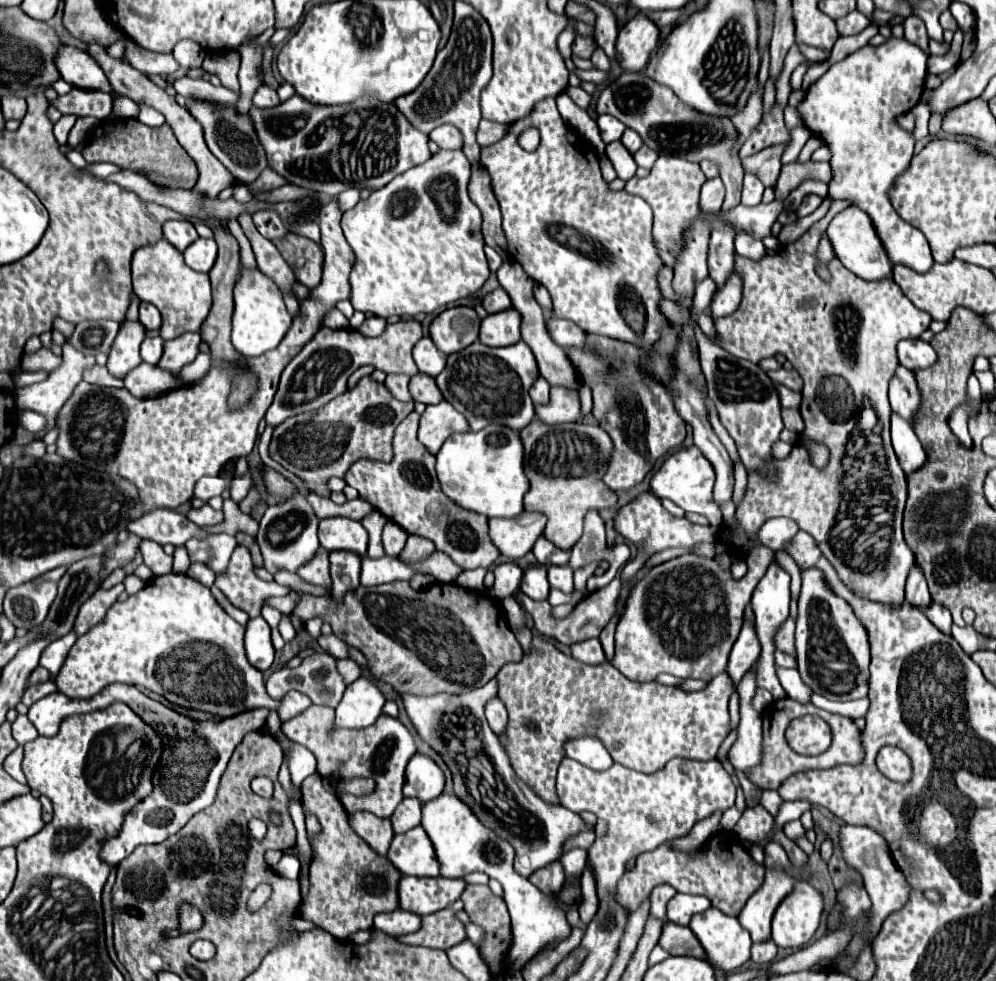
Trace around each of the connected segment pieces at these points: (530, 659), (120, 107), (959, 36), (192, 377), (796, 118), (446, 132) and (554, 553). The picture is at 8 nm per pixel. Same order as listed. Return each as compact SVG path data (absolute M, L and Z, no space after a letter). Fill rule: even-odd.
M533 635L531 649L527 655L523 655L517 663L507 663L499 673L499 699L507 707L509 713L509 725L507 733L501 737L501 743L505 743L505 749L509 751L509 759L513 761L515 773L537 791L537 795L543 795L545 801L557 803L555 795L555 775L557 767L563 759L563 743L567 739L575 739L581 735L597 735L605 747L609 749L613 761L641 771L641 773L653 773L659 771L669 759L673 757L685 757L685 759L715 759L721 743L727 739L731 729L731 715L729 715L729 697L733 693L733 681L727 673L717 675L703 691L683 691L679 687L661 685L657 681L651 683L639 683L627 679L623 673L619 673L611 663L601 665L587 665L571 655L561 653L549 639L541 635ZM601 707L601 711L609 711L601 723L593 719L593 711Z
M119 96L113 102L113 111L120 118L137 118L139 106L126 96Z
M960 29L956 30L951 41L951 49L944 56L934 59L934 55L928 57L928 73L939 75L956 67L960 63L960 54L963 44L964 33Z
M199 353L199 355L195 357L195 361L189 363L187 369L183 369L183 371L179 373L179 377L183 379L183 383L189 385L189 383L195 383L197 379L201 379L201 375L205 375L205 371L209 369L209 361L211 361L211 357L209 357L207 353Z
M785 107L785 125L787 125L787 129L789 131L793 131L797 125L801 125L803 121L801 121L801 115L799 115L799 111L795 109L795 107Z
M439 125L429 133L429 139L435 141L441 149L463 149L463 135L455 125Z
M543 535L537 539L537 543L533 547L533 553L535 553L537 561L543 563L543 565L567 565L569 563L569 551L563 551L559 547L555 547Z

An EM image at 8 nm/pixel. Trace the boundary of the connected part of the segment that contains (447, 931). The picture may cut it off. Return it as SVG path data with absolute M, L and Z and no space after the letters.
M451 907L425 915L419 931L397 937L397 941L405 945L423 945L423 947L433 947L433 949L443 949L443 951L463 943L465 939L467 939L465 925L457 919Z

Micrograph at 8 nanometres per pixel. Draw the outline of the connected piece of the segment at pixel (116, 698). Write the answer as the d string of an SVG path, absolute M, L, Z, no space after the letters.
M119 683L119 685L109 685L105 691L101 691L93 699L69 701L61 693L51 693L29 707L29 719L37 727L39 735L53 737L59 731L61 721L67 719L69 715L85 715L91 711L101 711L113 703L129 705L135 713L141 715L141 719L145 719L145 723L157 727L157 731L161 731L161 735L165 739L165 751L163 751L161 767L157 769L157 775L153 775L153 795L149 795L149 799L141 801L139 807L135 807L131 811L131 815L125 821L125 827L121 827L119 835L113 839L107 839L105 847L101 849L101 857L109 865L121 863L139 845L151 845L151 843L161 843L161 841L169 839L195 813L209 807L215 801L219 779L233 755L233 749L241 743L241 739L249 731L263 729L267 723L267 717L269 717L269 709L257 709L257 711L245 711L241 715L235 715L233 719L225 719L225 723L213 723L213 721L195 723L195 721L175 713L173 709L149 699L139 689Z

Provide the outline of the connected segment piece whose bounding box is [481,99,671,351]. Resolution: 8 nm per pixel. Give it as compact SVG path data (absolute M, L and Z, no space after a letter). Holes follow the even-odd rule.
M545 99L545 103L539 103L537 111L533 111L529 119L519 119L517 123L511 123L505 139L481 149L481 165L489 171L495 197L501 205L503 231L509 243L507 253L509 259L523 265L533 281L541 283L549 291L555 317L575 321L587 333L605 335L623 343L631 343L639 351L649 351L651 345L655 345L663 337L663 331L671 325L659 309L661 291L657 285L657 273L663 267L663 261L651 233L653 213L645 199L625 193L625 189L609 189L609 183L601 175L597 155L585 149L593 149L593 145L577 135L569 125L565 125L555 107L555 99ZM529 127L541 131L541 143L535 151L525 151L517 141L519 135ZM551 225L573 227L581 235L593 237L605 247L605 251L609 251L609 259L597 265L593 263L593 259L581 255L579 251L565 247L549 231Z

